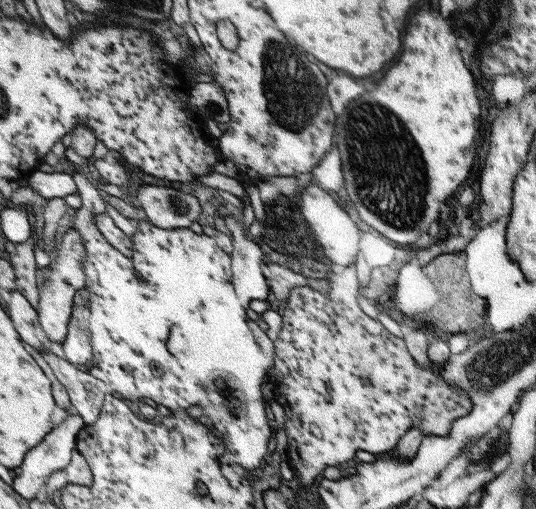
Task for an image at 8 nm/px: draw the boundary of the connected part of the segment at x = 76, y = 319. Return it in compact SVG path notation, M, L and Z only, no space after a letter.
M80 289L72 298L73 317L62 348L65 360L83 365L93 360L92 337L90 332L90 291Z

